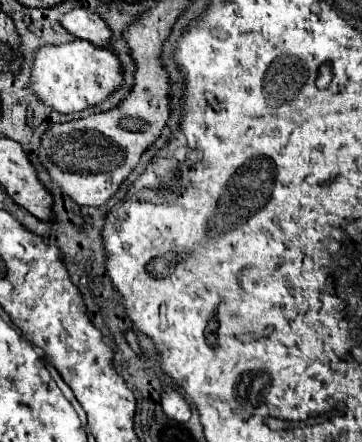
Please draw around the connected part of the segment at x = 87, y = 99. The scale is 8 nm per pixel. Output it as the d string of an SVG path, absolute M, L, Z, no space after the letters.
M86 40L62 46L44 46L36 52L32 90L38 98L58 112L82 112L112 96L124 84L122 62L108 48L98 48Z

